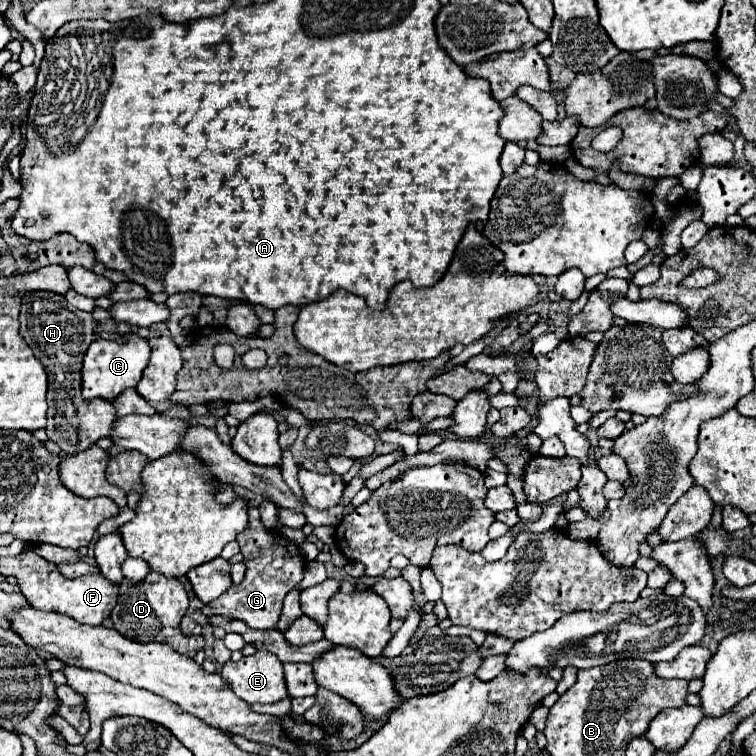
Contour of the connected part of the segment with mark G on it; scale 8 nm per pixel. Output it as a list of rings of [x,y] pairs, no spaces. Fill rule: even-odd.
[[[250,508],[248,516],[250,516],[250,522],[246,532],[240,532],[236,538],[236,542],[240,544],[240,552],[244,554],[246,576],[242,584],[232,584],[230,590],[226,590],[222,596],[206,604],[204,614],[206,616],[220,614],[220,616],[242,620],[256,630],[270,630],[270,628],[276,628],[284,596],[294,586],[298,586],[300,580],[304,578],[306,560],[302,558],[300,548],[294,542],[290,542],[284,534],[270,532],[260,524],[258,508]]]

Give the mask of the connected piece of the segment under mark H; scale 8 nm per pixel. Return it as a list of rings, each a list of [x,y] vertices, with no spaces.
[[[26,292],[20,310],[20,334],[42,362],[48,374],[48,426],[46,434],[62,452],[76,454],[90,448],[98,438],[110,436],[116,412],[106,400],[82,400],[82,360],[84,352],[94,340],[94,324],[90,312],[70,308],[62,294],[54,292]]]

